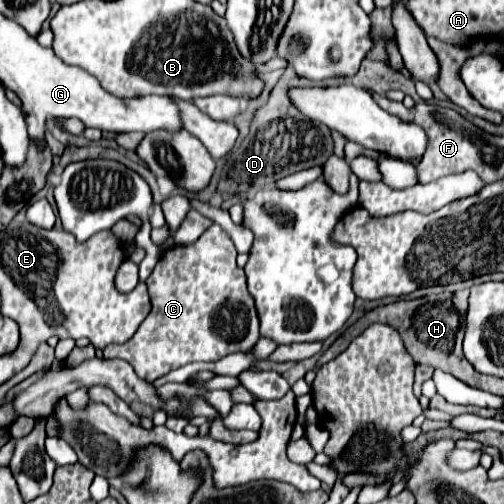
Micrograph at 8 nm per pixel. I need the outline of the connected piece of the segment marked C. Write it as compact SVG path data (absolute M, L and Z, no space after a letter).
M210 226L194 244L174 246L162 252L154 272L148 276L146 286L150 294L152 310L144 318L136 336L126 344L108 344L104 348L104 358L122 358L132 364L136 374L148 382L166 376L168 372L190 364L190 362L214 362L232 352L250 350L260 334L258 334L258 316L254 308L254 298L246 288L244 270L236 266L236 248L230 236L218 226Z

